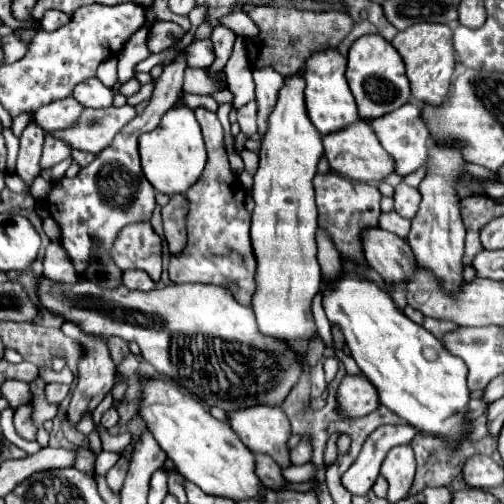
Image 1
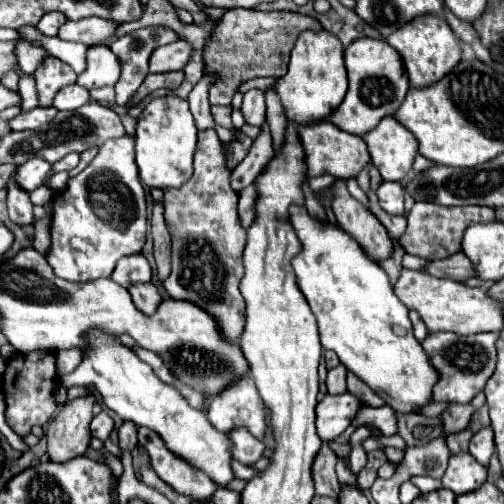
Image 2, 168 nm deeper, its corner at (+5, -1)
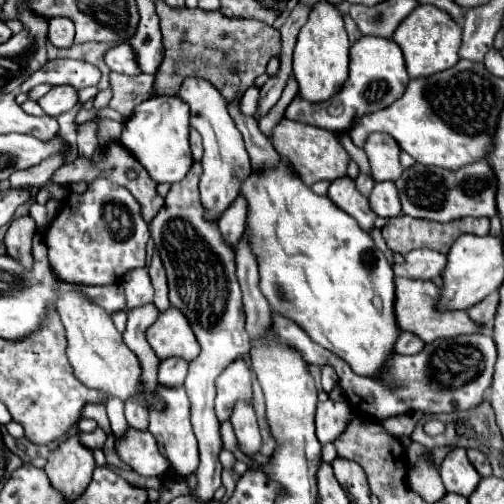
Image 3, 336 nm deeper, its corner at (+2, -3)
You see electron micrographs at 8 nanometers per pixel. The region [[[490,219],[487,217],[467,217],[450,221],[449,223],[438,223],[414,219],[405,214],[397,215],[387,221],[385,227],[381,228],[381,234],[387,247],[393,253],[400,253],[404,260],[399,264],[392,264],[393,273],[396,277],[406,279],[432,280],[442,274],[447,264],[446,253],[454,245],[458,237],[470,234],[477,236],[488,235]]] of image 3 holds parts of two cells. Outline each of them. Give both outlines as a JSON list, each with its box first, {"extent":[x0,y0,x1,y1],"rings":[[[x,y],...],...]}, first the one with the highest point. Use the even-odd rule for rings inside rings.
[{"extent":[381,214,490,256],"rings":[[[405,214],[397,215],[387,221],[385,227],[381,228],[381,234],[387,247],[393,251],[393,253],[400,253],[405,256],[414,249],[426,248],[438,251],[442,255],[446,255],[454,245],[458,237],[470,234],[477,236],[488,235],[490,219],[487,217],[467,217],[462,219],[456,219],[456,221],[450,221],[449,223],[438,223],[435,221],[426,221],[421,219],[414,219]]]},{"extent":[392,248,447,281],"rings":[[[426,248],[409,251],[404,260],[402,263],[392,264],[394,275],[416,280],[431,281],[442,274],[447,264],[446,255]]]}]

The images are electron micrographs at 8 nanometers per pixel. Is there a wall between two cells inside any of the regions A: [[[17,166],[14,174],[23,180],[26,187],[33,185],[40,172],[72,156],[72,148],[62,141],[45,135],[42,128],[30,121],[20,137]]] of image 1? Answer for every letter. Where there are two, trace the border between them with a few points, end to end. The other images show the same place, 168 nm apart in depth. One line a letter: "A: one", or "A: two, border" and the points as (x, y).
A: two, border (45, 135), (39, 159), (41, 171)

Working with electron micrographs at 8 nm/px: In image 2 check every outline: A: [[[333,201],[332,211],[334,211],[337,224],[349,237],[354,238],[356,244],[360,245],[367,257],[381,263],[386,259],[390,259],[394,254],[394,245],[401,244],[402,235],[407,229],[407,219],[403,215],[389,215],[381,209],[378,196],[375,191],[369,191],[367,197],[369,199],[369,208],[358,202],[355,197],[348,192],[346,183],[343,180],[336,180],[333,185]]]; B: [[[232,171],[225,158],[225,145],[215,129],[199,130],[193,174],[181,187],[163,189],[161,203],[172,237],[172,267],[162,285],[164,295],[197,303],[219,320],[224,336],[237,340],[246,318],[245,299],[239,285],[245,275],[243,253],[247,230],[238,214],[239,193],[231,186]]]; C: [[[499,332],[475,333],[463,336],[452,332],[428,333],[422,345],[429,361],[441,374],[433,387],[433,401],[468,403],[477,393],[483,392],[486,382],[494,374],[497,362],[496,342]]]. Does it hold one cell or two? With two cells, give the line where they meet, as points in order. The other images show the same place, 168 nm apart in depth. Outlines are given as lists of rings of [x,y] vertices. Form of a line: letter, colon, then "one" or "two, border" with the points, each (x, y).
A: two, border (369, 208), (383, 226), (395, 243)
B: one
C: one

